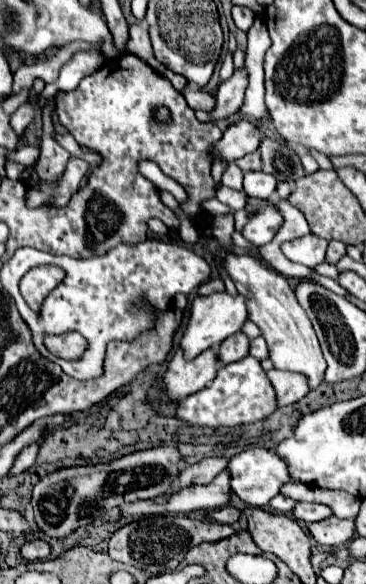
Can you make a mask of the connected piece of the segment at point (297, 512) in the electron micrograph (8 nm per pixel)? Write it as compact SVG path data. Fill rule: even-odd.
M298 501L292 509L292 517L294 519L302 519L304 523L314 523L314 521L322 521L326 517L330 517L332 511L326 505L318 505L318 503L306 503L306 501Z

